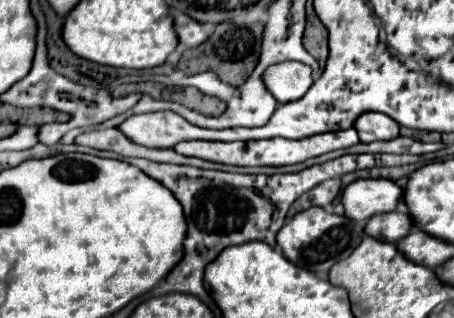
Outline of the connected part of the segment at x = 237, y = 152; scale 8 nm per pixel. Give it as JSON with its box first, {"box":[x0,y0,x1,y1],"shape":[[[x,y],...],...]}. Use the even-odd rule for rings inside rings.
{"box":[174,128,358,166],"shape":[[[354,128],[348,130],[338,130],[338,132],[326,132],[326,134],[316,134],[310,138],[302,140],[288,140],[288,138],[270,138],[270,140],[256,140],[256,142],[202,142],[202,140],[186,140],[182,144],[176,144],[174,150],[184,156],[196,156],[212,162],[222,162],[222,164],[234,164],[234,166],[284,166],[284,164],[298,164],[308,158],[348,148],[358,144],[358,134]]]}

